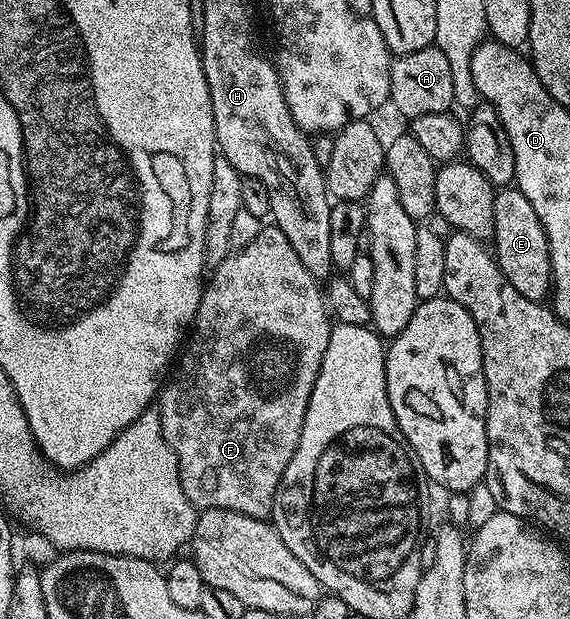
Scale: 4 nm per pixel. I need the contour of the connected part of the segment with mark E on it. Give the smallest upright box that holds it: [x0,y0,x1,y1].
[491,186,553,301]

